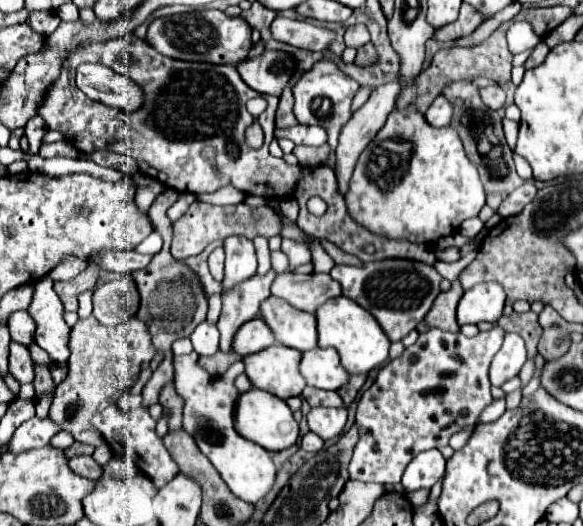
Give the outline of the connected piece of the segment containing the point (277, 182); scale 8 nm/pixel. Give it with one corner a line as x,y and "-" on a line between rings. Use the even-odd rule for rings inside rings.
114,37
114,39
106,39
106,41
100,41
100,43
90,43
90,45
80,45
76,47
72,53
68,53
68,57
62,61
62,73
60,77
46,89
44,93
44,99
38,107
38,115
44,119
46,127
48,129
56,129
60,133
64,133
64,141
72,143
80,153
92,153
96,149
110,149
110,151
116,151
116,153
124,153
124,155
130,155
134,157
136,161
142,161
142,163
148,163
150,167
154,167
156,171
162,171
166,173
168,177
160,177
164,179
162,183
170,189
176,189
176,191
188,191
188,193
210,193
210,191
216,191
218,187
222,185
234,185
236,189
248,193
248,195
260,195
260,197
294,197
300,205
300,215
298,215
298,227
316,237
316,239
328,239
332,241
334,245
338,245
342,251
346,253
352,253
356,255
358,259
362,261
382,261
382,259
410,259
410,261
420,261
420,263
428,263
428,265
434,265
436,257
434,257
434,251
426,245
416,245
416,243
408,243
408,241
394,241
394,239
384,239
384,237
378,237
370,231
366,231
364,227
358,227
358,223
354,223
346,211
346,203
344,203
344,197
338,193
338,187
336,187
336,177
334,177
334,171
326,165
318,165
318,167
294,167
294,165
288,165
284,159
274,159
270,153
268,153
268,145
274,137
274,111
276,111
276,105
278,105
278,99
276,97
270,97
266,95
264,99
268,101
268,109
258,117
258,123
264,131
264,145
260,149
252,149
248,147
246,143
246,127
250,127
254,123
254,117
246,111
246,101
252,99
252,97
258,97
258,93
254,93
238,75
236,67
234,65
212,65
212,63
186,63
186,61
176,61
176,59
168,59
168,57
162,57
158,51
154,51
154,47
150,47
144,39
134,39
132,43
126,41
126,37
-
122,51
130,51
132,57
134,57
134,65
132,67
124,67
120,65
118,57
-
80,63
102,63
110,69
114,69
116,73
120,75
126,75
128,79
140,83
144,87
144,93
146,93
146,103
142,105
142,109
138,109
136,113
124,113
124,111
118,111
118,109
112,109
112,107
106,107
98,101
90,101
82,91
78,91
78,87
74,85
74,73
76,73
76,67
-
204,145
212,145
216,147
216,165
212,167
208,161
204,161
200,157
200,151
-
318,195
320,199
326,201
328,209
322,217
316,217
312,215
308,209
306,209
306,203
310,197
-
366,245
374,245
376,251
372,255
364,253
364,247

